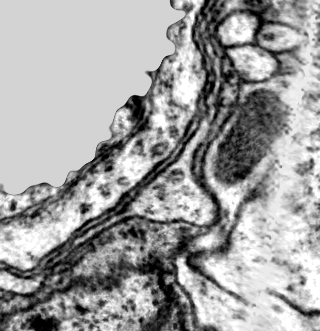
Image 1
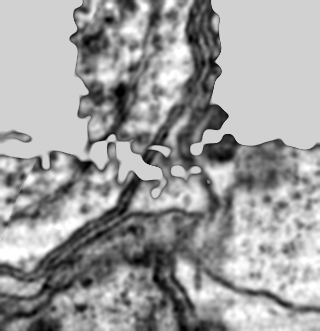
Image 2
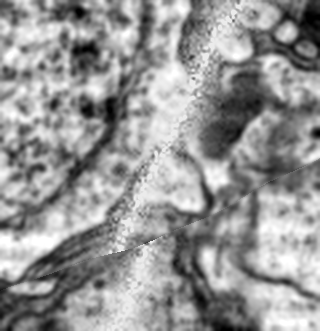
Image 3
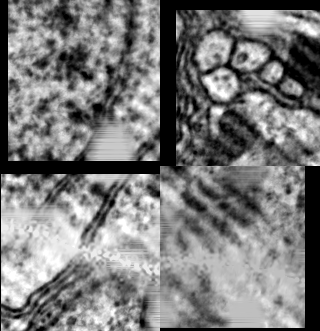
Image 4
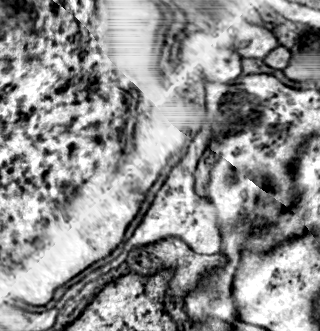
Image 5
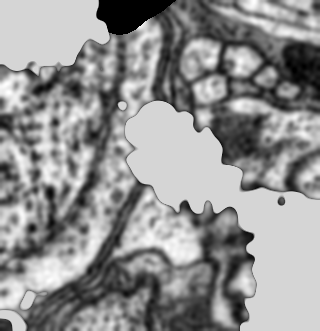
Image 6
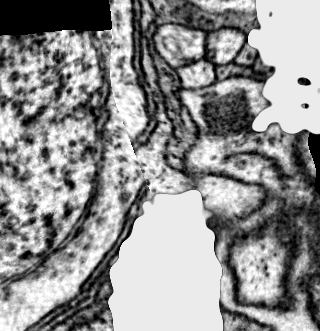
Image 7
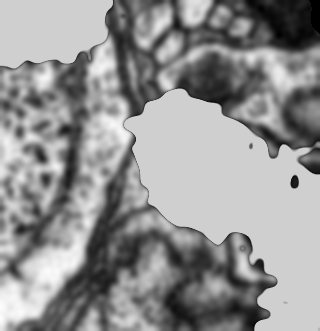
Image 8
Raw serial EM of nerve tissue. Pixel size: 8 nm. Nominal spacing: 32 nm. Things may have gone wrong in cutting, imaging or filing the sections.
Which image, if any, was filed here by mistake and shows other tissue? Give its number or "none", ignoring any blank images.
none

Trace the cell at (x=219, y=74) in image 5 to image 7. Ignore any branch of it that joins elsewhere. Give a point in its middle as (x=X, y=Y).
(x=201, y=74)

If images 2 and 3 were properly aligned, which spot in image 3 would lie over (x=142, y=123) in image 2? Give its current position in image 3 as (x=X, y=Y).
(x=131, y=138)

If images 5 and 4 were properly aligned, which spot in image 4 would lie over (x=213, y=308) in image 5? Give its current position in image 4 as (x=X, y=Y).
(x=187, y=306)

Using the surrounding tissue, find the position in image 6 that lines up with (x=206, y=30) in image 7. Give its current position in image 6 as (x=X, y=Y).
(x=225, y=40)

